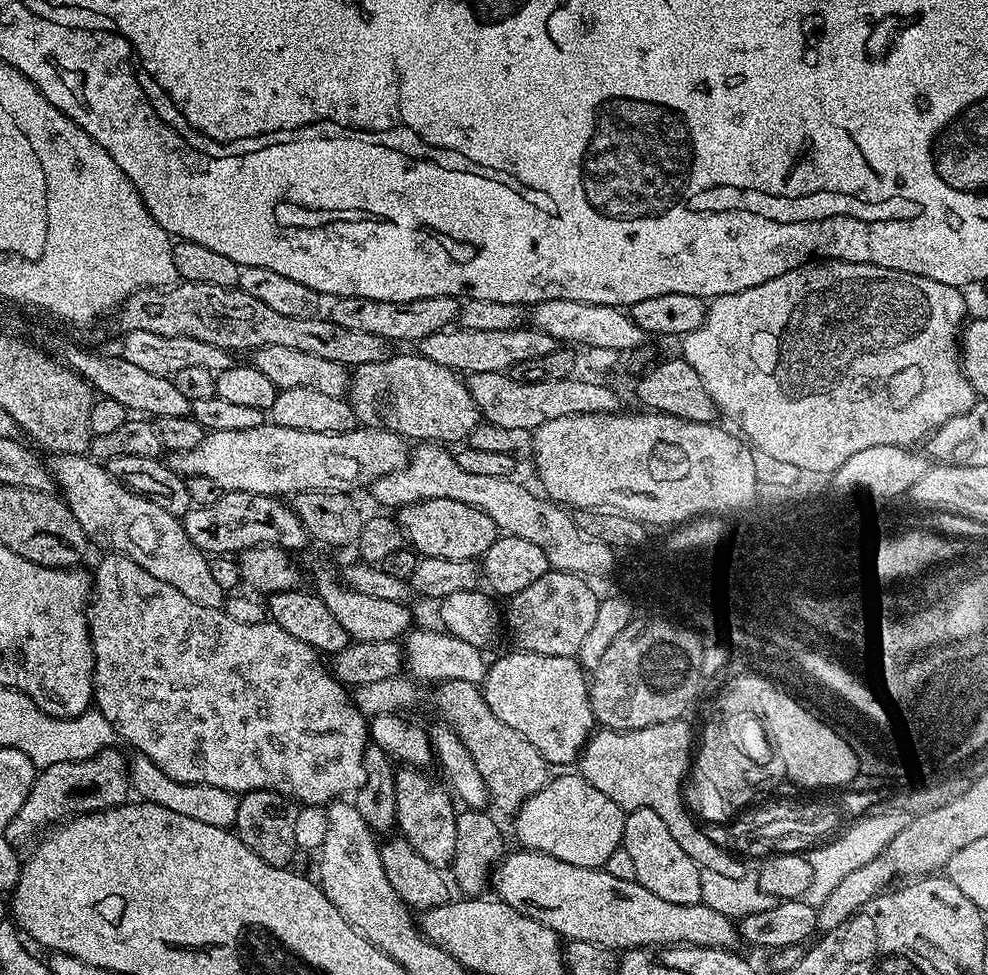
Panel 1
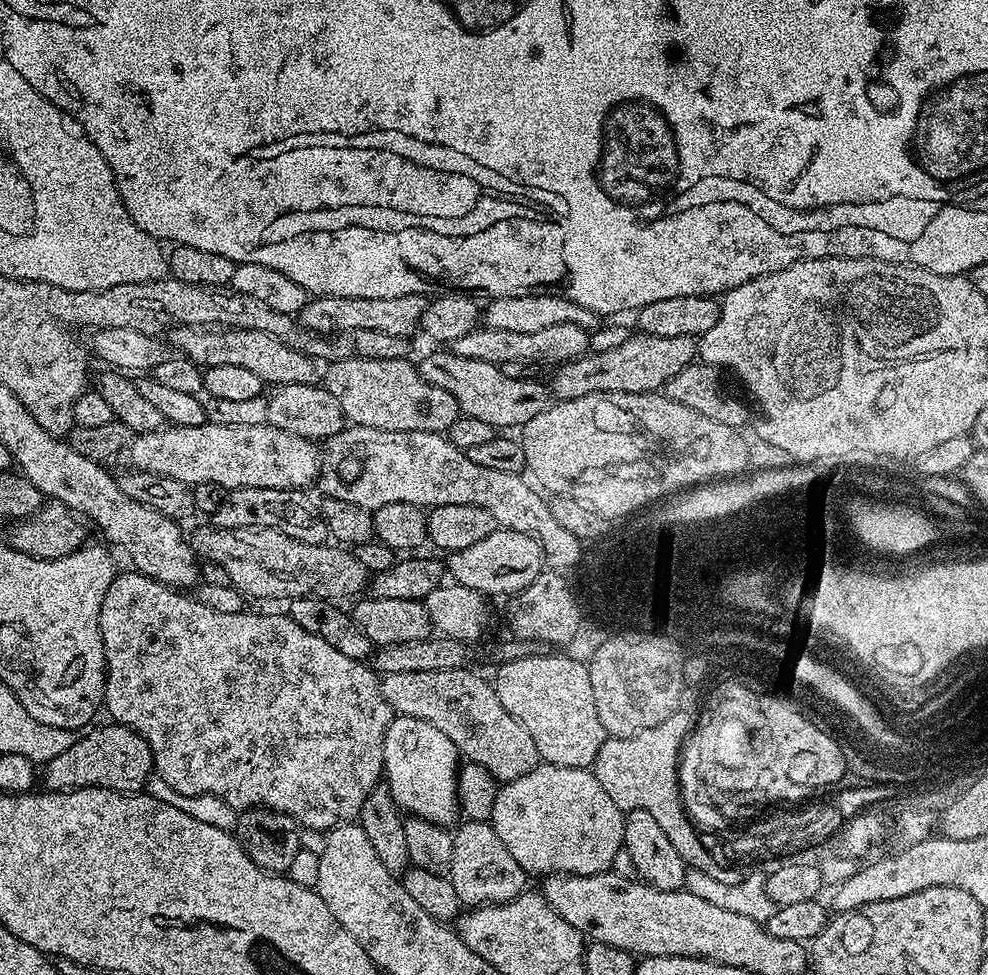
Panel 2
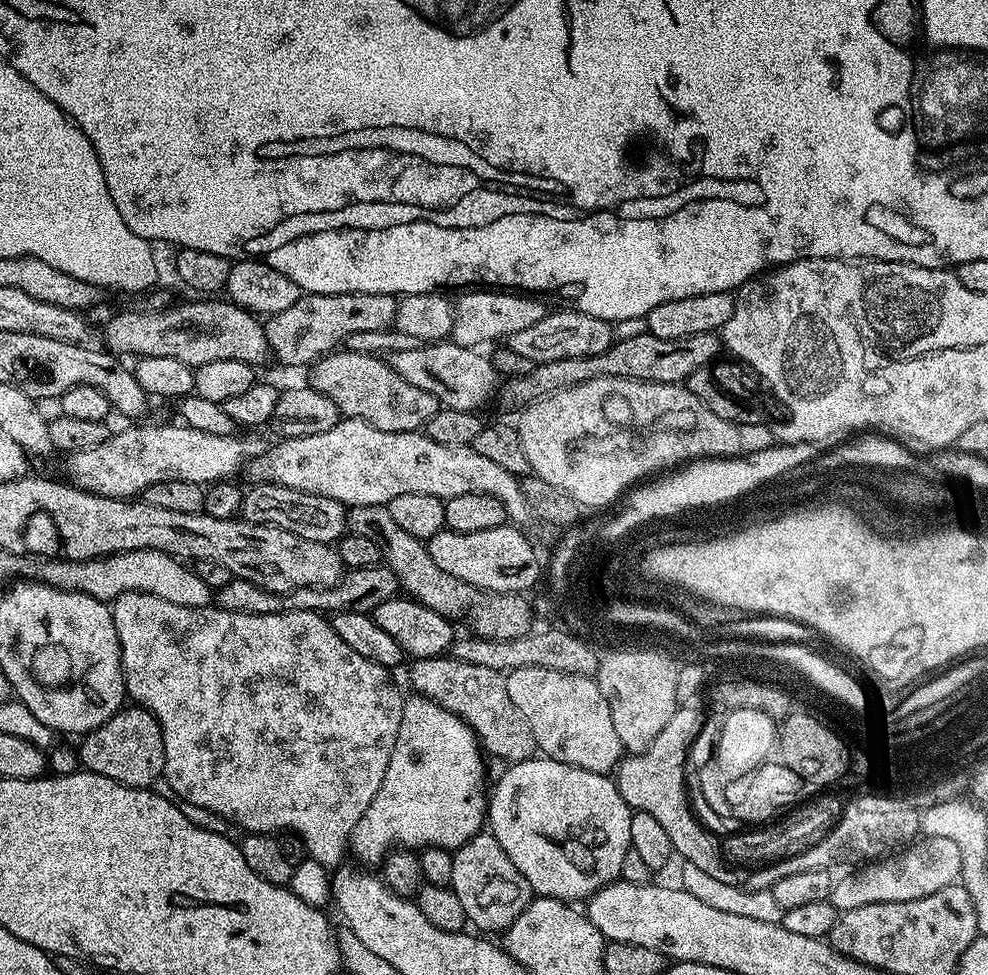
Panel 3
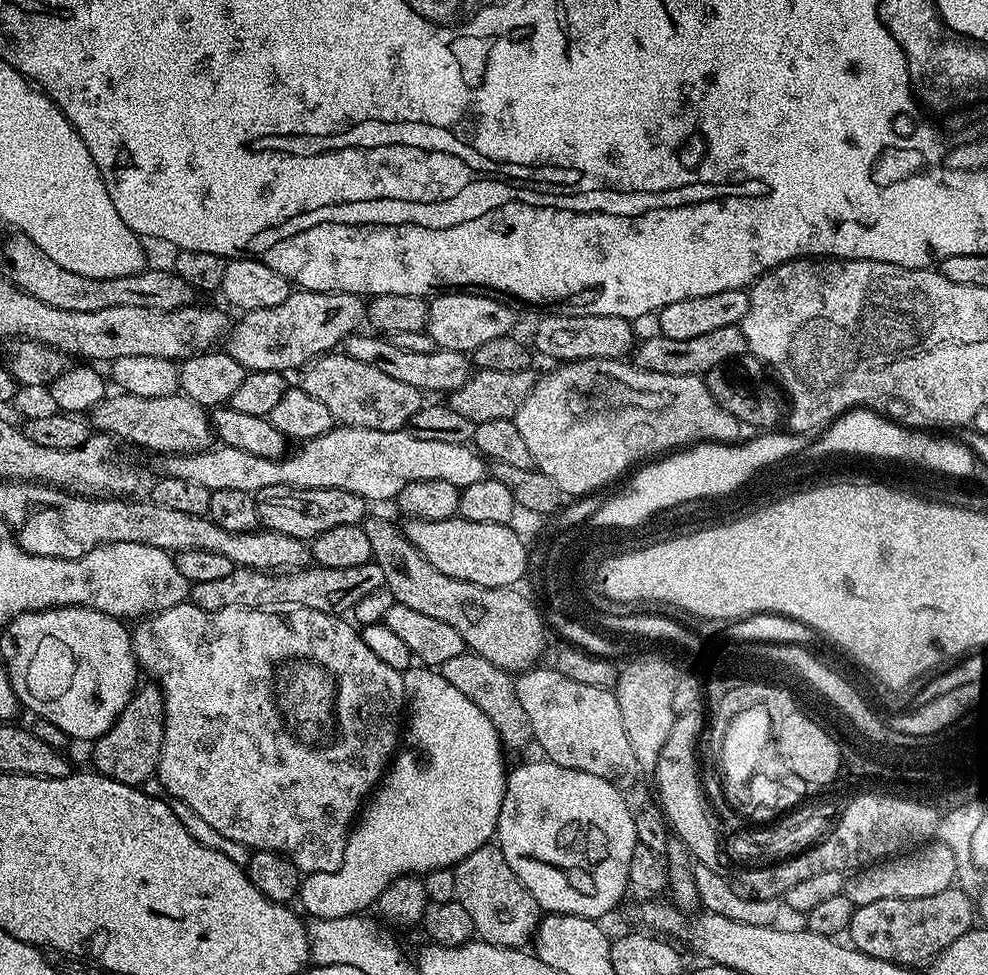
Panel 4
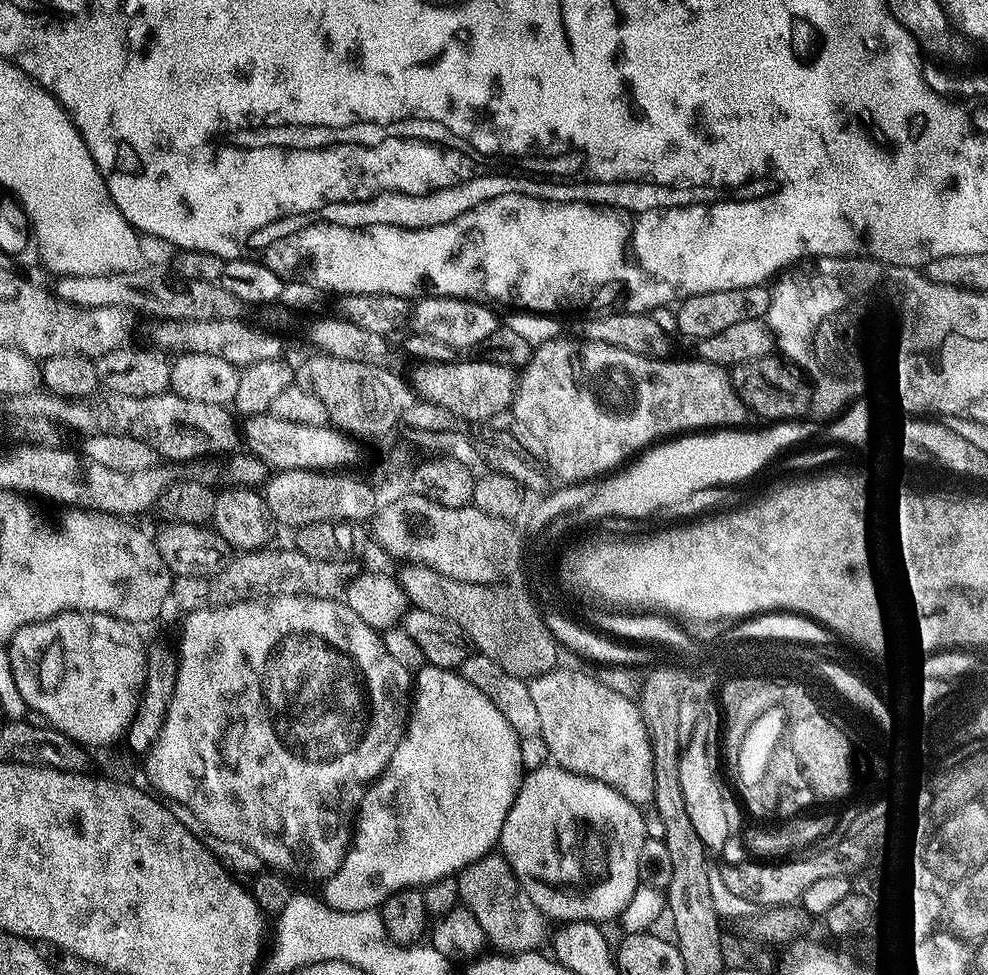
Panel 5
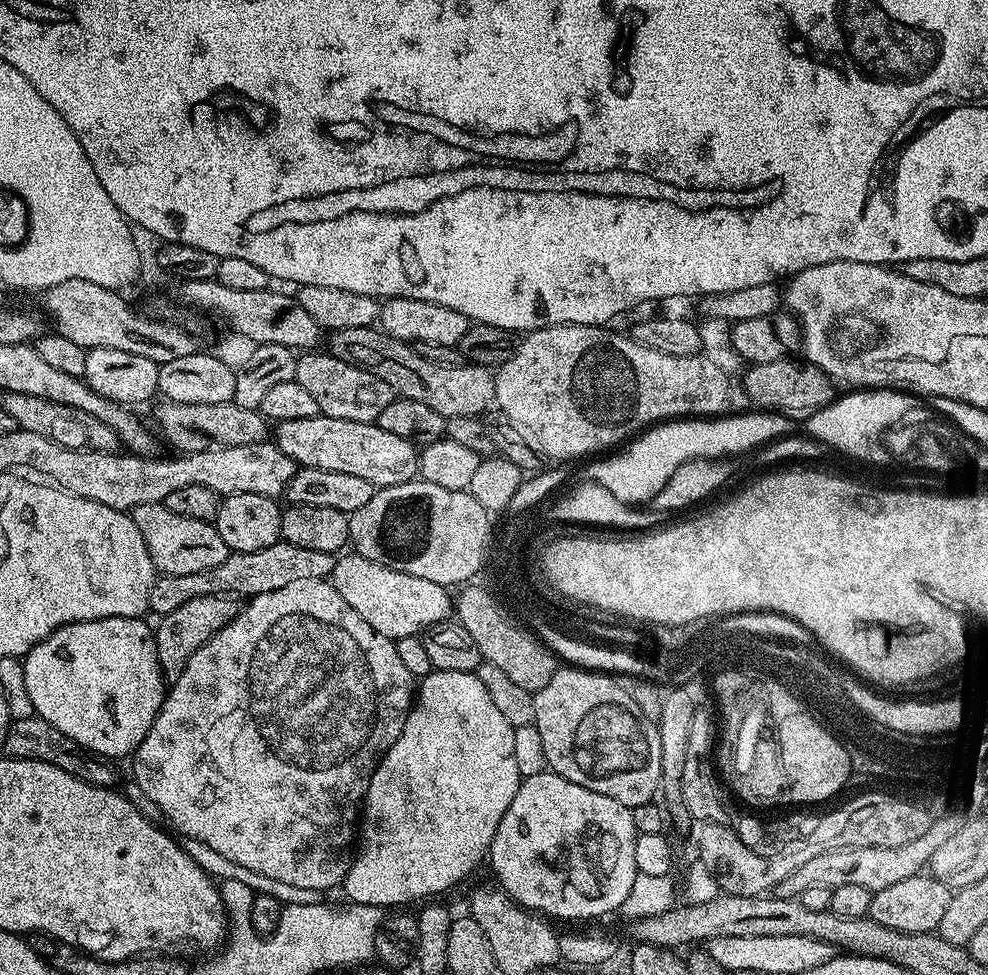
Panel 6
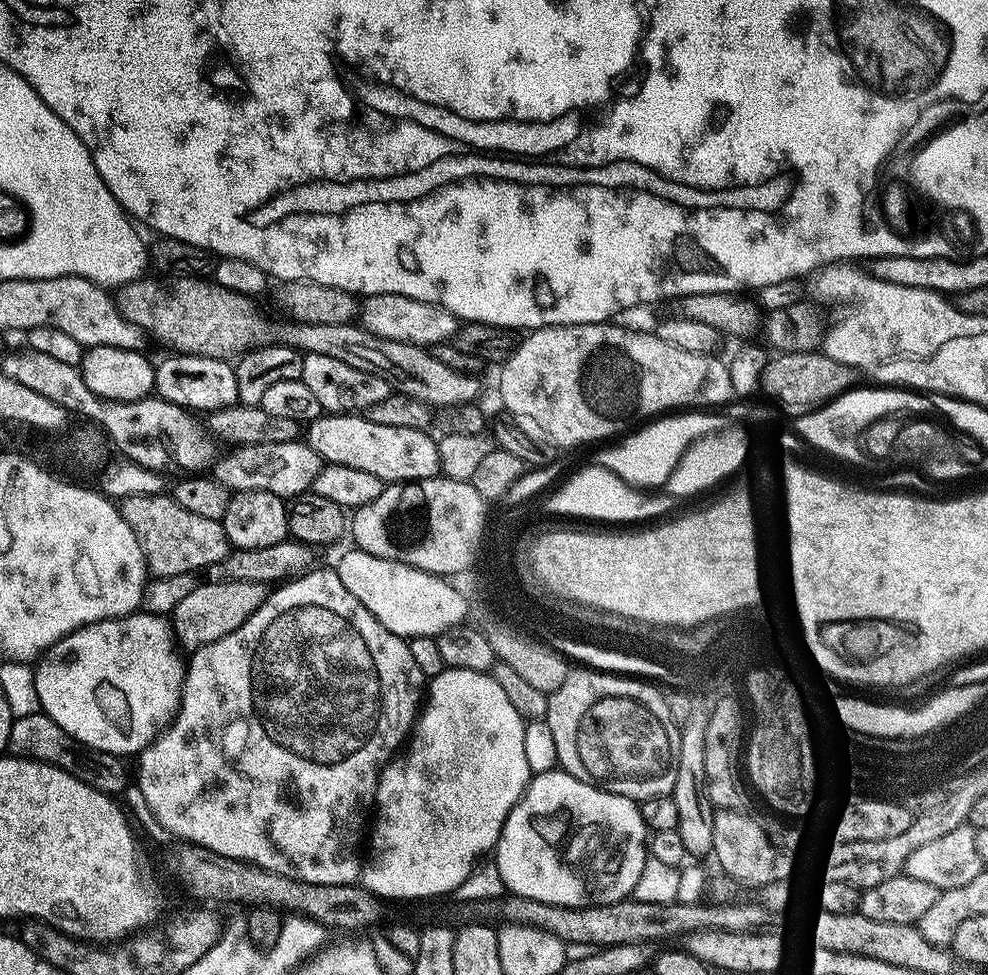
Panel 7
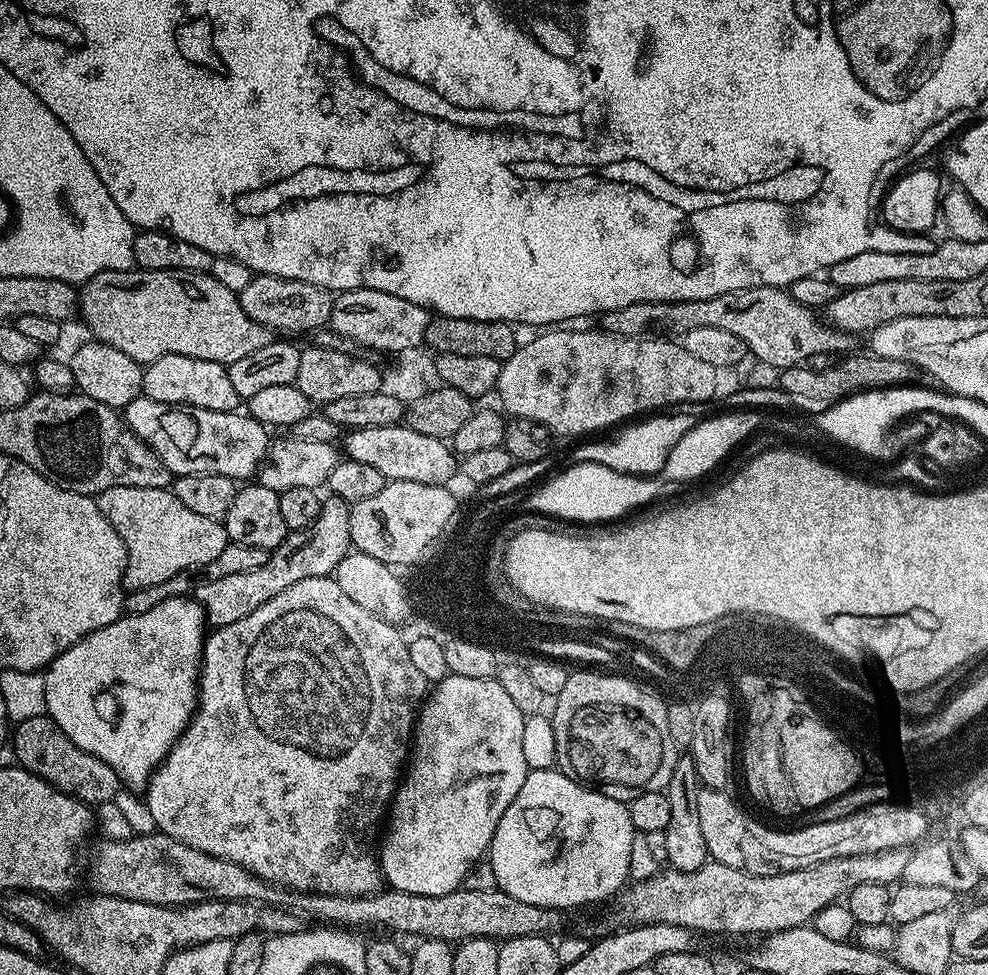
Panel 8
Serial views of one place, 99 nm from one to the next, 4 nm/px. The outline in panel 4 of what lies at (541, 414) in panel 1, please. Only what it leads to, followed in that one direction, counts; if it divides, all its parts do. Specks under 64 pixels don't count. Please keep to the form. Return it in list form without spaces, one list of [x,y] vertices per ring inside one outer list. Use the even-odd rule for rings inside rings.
[[[357,330],[344,341],[343,351],[358,362],[366,362],[366,366],[374,366],[382,370],[390,378],[398,382],[406,382],[406,386],[414,386],[421,394],[428,392],[444,392],[451,394],[468,381],[470,360],[465,353],[451,352],[445,348],[430,354],[418,354],[415,350],[402,350],[402,346],[394,346],[383,335],[367,336],[364,330]]]

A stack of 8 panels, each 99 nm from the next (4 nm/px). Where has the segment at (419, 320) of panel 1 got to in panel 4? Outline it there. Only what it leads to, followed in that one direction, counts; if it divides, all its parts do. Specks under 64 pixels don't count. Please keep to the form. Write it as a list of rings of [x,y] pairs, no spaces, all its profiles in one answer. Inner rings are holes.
[[[294,290],[286,298],[286,302],[278,302],[278,306],[266,306],[258,310],[250,310],[239,317],[241,320],[231,325],[226,337],[226,350],[234,362],[238,362],[248,372],[283,372],[299,370],[315,356],[339,349],[344,341],[357,331],[366,320],[366,304],[361,297],[349,292],[305,292]]]

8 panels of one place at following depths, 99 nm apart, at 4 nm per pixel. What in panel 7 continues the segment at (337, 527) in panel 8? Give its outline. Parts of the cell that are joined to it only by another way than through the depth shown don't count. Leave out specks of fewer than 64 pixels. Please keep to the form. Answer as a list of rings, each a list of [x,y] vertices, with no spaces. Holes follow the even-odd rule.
[[[221,579],[220,584],[197,583],[193,592],[186,594],[170,613],[170,623],[181,649],[195,650],[215,640],[223,641],[226,634],[238,630],[262,602],[266,602],[270,588],[267,584],[234,582]]]

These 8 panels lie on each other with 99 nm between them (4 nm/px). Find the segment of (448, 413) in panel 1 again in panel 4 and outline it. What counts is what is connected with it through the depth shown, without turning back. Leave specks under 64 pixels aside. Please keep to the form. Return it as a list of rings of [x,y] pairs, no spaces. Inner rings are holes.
[[[333,350],[323,356],[315,356],[299,369],[298,386],[318,398],[326,410],[330,410],[337,425],[370,430],[401,431],[411,421],[412,415],[422,406],[422,394],[406,382],[398,382],[366,362],[350,358],[343,350]]]

